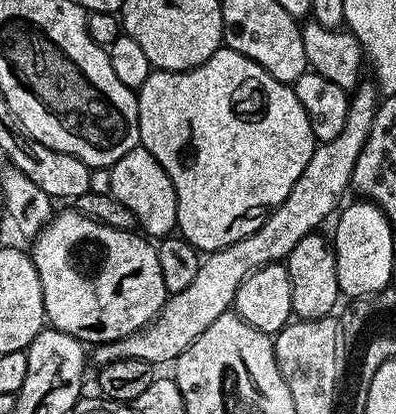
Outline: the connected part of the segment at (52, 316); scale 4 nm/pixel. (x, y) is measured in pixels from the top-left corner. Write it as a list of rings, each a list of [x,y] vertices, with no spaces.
[[[69,207],[53,217],[31,246],[43,283],[46,322],[83,343],[96,347],[123,339],[148,325],[165,305],[157,245],[140,232],[107,227]]]

